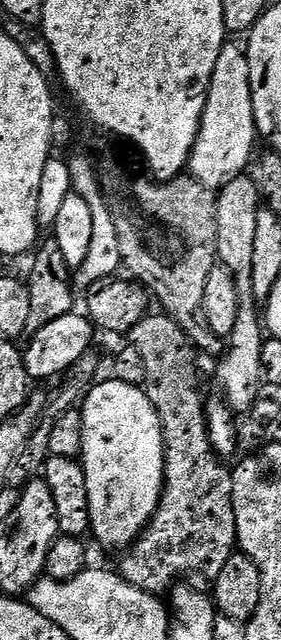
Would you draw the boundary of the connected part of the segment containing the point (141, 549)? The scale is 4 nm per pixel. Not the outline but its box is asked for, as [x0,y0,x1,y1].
[117,312,237,596]

